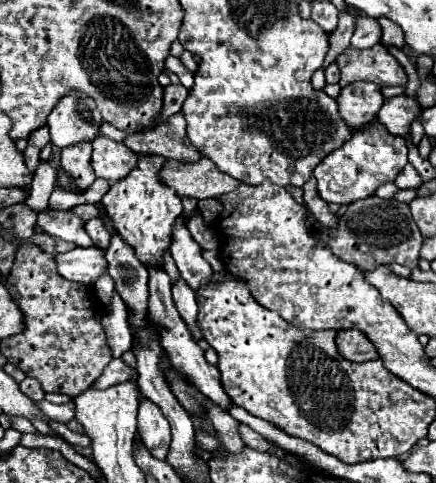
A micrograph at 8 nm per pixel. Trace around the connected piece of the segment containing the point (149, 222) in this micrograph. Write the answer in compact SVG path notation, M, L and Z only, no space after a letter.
M138 155L138 163L134 171L128 173L118 183L112 183L108 193L102 197L102 205L106 207L110 219L114 221L114 229L122 235L122 239L134 247L136 257L144 265L158 263L162 265L162 253L170 247L172 223L180 213L180 197L172 187L160 181L160 171L164 167L164 157L142 157Z

